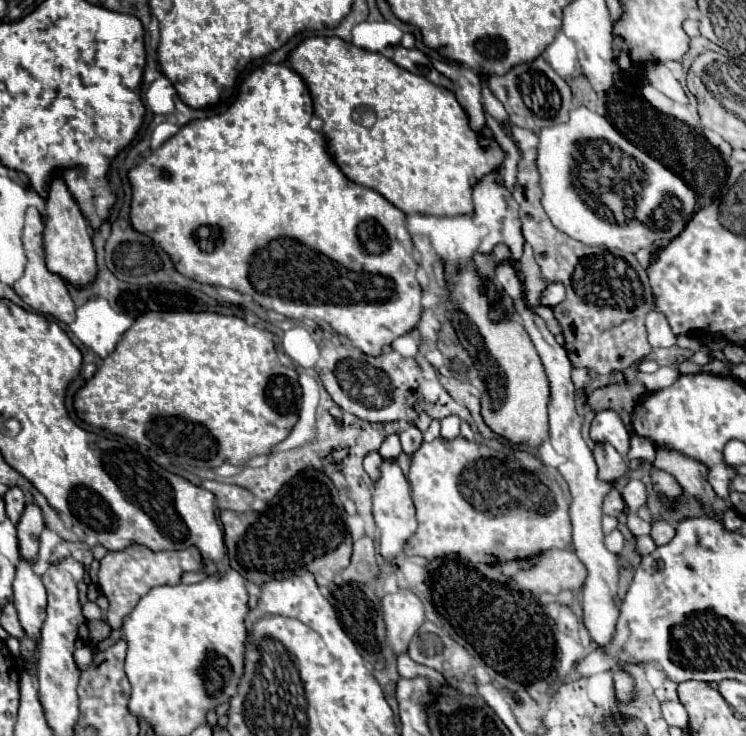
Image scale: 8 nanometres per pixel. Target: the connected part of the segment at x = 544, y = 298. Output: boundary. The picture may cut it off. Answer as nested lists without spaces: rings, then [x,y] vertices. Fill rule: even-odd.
[[[549,284],[541,294],[541,304],[549,308],[555,308],[563,300],[565,300],[565,288],[561,284]]]

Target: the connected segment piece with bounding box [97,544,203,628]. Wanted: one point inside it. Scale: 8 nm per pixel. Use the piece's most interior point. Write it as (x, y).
(124, 576)

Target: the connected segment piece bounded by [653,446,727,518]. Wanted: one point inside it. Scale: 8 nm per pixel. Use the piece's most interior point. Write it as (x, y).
(692, 475)

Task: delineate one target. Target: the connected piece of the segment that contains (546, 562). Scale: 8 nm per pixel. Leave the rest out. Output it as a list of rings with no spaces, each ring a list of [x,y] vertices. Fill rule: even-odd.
[[[547,550],[547,552],[543,552],[541,554],[541,558],[539,558],[539,562],[533,566],[533,568],[529,568],[529,570],[521,570],[517,576],[515,576],[515,580],[523,586],[523,588],[527,588],[527,590],[531,590],[533,594],[559,594],[559,592],[563,592],[563,590],[579,590],[581,586],[583,586],[583,582],[585,582],[585,574],[587,574],[587,570],[585,570],[585,566],[583,566],[583,562],[577,558],[577,554],[573,554],[571,550]]]

